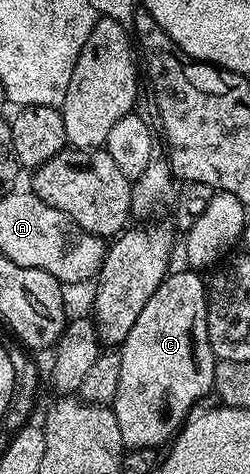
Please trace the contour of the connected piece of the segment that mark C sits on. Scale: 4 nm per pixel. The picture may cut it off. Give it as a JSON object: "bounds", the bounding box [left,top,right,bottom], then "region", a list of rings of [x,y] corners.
{"bounds":[111,268,218,449],"region":[[[192,268],[183,269],[182,273],[170,272],[163,283],[155,287],[155,295],[143,303],[139,319],[135,319],[135,325],[131,331],[127,331],[127,339],[119,346],[119,381],[111,408],[115,423],[119,425],[121,444],[129,449],[157,449],[161,444],[164,446],[194,412],[193,404],[213,388],[218,358],[213,355],[207,335],[207,281]]]}

